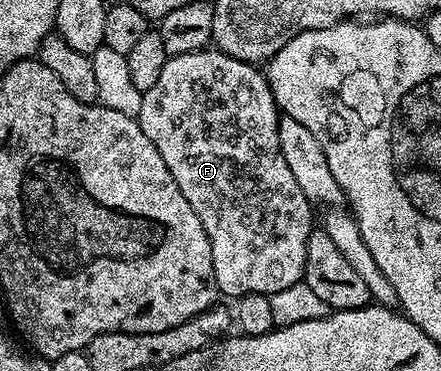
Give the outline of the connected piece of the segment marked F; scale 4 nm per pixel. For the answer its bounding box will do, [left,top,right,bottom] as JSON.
[135,49,315,297]

